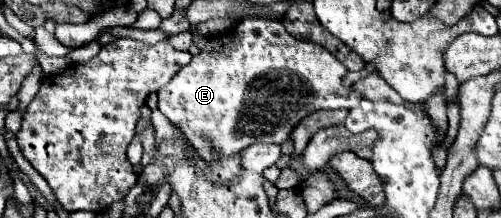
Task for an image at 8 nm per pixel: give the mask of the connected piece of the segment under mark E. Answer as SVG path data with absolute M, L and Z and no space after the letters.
M244 18L238 26L222 36L202 38L194 36L194 44L200 46L200 54L192 62L178 70L178 74L158 90L158 108L174 124L178 124L190 142L200 150L206 162L214 162L220 152L232 154L244 150L254 142L282 144L288 140L292 128L316 110L354 108L362 94L342 86L346 68L320 44L292 38L282 22L266 18Z

